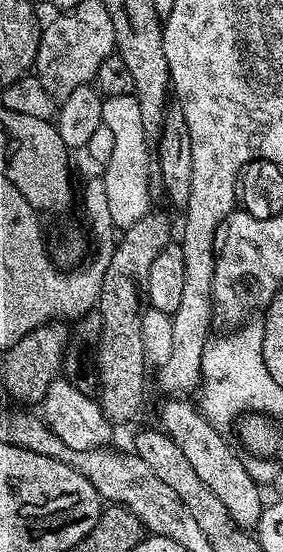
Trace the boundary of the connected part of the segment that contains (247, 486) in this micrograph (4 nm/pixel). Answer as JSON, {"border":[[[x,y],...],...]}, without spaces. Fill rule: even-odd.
{"border":[[[168,399],[160,409],[159,428],[167,433],[168,437],[178,445],[182,455],[190,462],[190,467],[214,491],[215,497],[230,511],[230,519],[238,523],[238,527],[249,531],[255,530],[260,523],[260,516],[265,511],[266,501],[260,498],[261,486],[248,474],[248,466],[244,461],[236,458],[237,450],[224,442],[219,428],[205,418],[195,404],[188,399]],[[236,452],[236,453],[235,453]]]}

